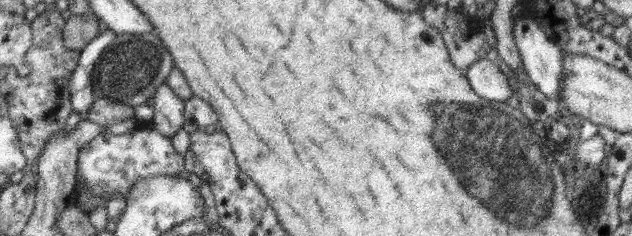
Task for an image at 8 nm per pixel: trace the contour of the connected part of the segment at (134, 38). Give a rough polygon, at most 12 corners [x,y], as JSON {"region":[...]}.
{"region":[[156,34],[117,35],[96,59],[94,99],[145,104],[173,58]]}

